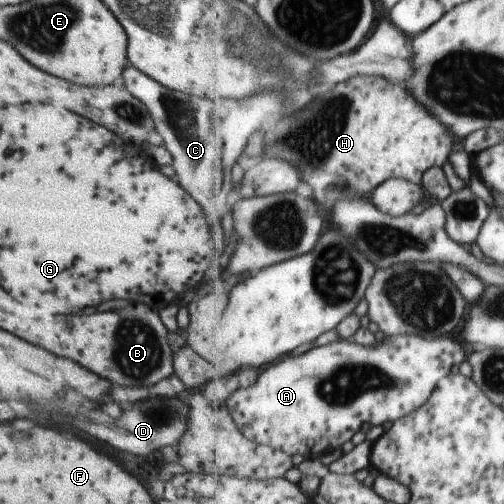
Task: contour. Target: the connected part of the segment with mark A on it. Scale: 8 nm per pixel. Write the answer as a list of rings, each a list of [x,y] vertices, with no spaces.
[[[419,335],[407,336],[386,336],[381,340],[376,340],[372,345],[362,345],[353,338],[351,339],[337,339],[328,345],[315,347],[308,351],[301,353],[298,356],[288,355],[281,358],[277,363],[267,366],[262,371],[256,373],[256,379],[249,384],[244,384],[235,391],[226,405],[233,416],[239,430],[250,438],[264,445],[271,445],[273,448],[285,451],[289,456],[304,456],[305,459],[312,459],[313,457],[321,457],[332,450],[341,448],[345,442],[349,442],[359,430],[365,431],[368,427],[384,426],[387,423],[394,423],[396,420],[402,419],[404,416],[419,410],[419,406],[423,406],[425,402],[430,399],[435,387],[445,379],[447,375],[451,375],[451,368],[457,364],[461,364],[468,357],[465,356],[465,346],[463,340],[452,338],[451,336],[443,336],[443,338],[431,338]]]

